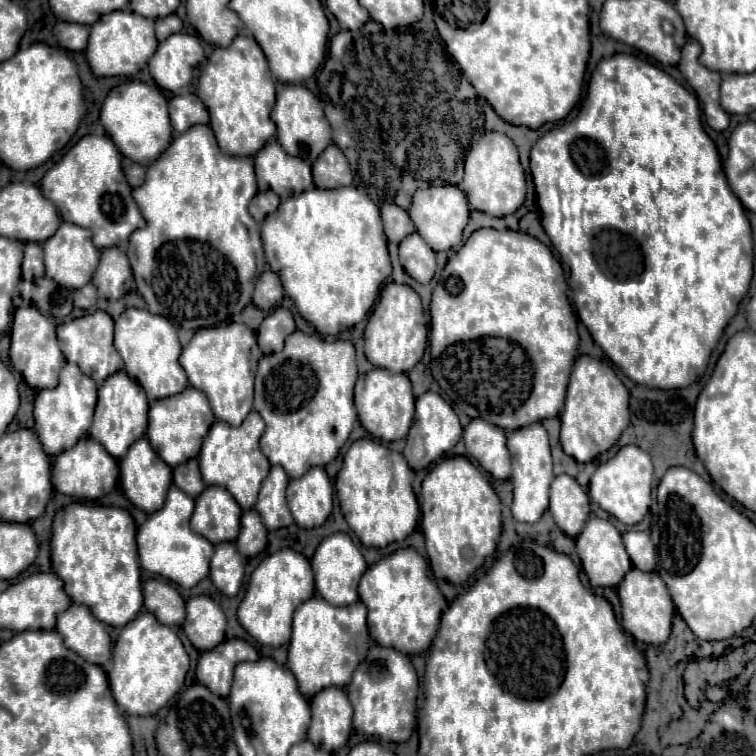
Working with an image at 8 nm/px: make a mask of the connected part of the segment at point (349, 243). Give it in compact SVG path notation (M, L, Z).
M356 187L340 189L308 189L292 195L280 203L278 213L270 213L262 223L262 243L266 261L272 271L280 273L286 295L294 301L300 315L316 327L318 333L336 337L344 329L360 323L372 309L380 285L392 273L386 249L386 235L382 231L380 207Z

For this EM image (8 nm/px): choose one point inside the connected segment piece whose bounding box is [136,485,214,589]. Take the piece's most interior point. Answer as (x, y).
(166, 545)

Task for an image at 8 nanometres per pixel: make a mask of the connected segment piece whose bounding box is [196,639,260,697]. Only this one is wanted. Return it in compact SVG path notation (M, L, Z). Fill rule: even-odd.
M226 639L220 647L200 653L196 665L196 679L206 685L214 695L228 697L232 685L232 671L236 663L248 659L256 661L258 651L244 639Z

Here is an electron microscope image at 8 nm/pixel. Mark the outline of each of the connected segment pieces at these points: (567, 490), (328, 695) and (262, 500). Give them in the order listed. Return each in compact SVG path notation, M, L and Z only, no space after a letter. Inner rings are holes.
M558 475L550 487L550 513L556 525L570 537L576 537L588 515L590 503L584 489L576 479L568 475Z
M326 687L310 701L312 723L308 739L322 751L334 753L346 745L352 731L352 705L340 687Z
M272 465L268 477L260 487L260 495L256 501L256 511L262 515L266 529L282 529L294 523L288 505L286 505L286 487L288 475L280 465Z

